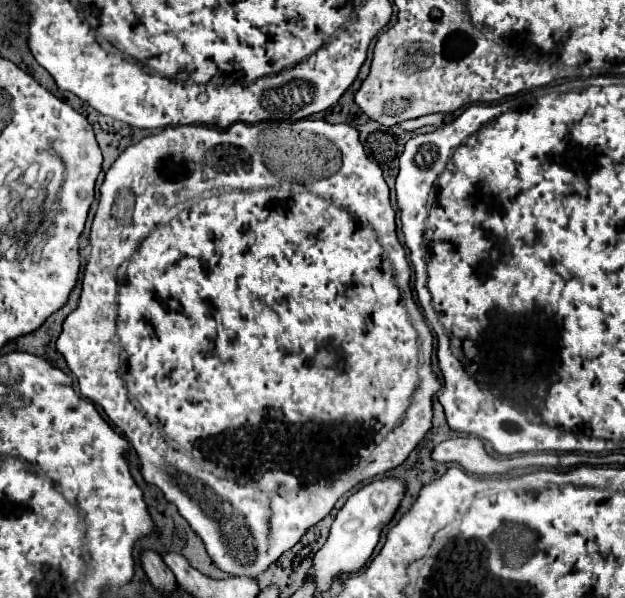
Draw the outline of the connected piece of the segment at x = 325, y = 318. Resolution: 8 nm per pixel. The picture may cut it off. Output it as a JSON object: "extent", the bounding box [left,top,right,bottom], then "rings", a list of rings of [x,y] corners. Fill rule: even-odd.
{"extent":[56,120,440,578],"rings":[[[298,120],[298,122],[288,122],[288,124],[286,124],[286,122],[262,122],[262,124],[244,124],[244,122],[240,122],[240,124],[232,124],[232,126],[228,126],[228,128],[224,128],[224,130],[216,130],[216,128],[210,128],[210,126],[168,126],[168,128],[166,128],[166,130],[162,130],[162,132],[160,132],[160,134],[154,134],[154,136],[146,136],[146,138],[142,138],[142,140],[140,140],[140,142],[138,142],[138,144],[132,144],[132,146],[128,146],[128,148],[126,148],[126,150],[124,150],[124,152],[122,152],[122,154],[120,154],[120,156],[118,156],[118,160],[116,160],[116,162],[114,162],[114,164],[112,164],[112,166],[110,166],[110,170],[108,170],[108,172],[106,172],[106,178],[104,178],[104,182],[102,182],[102,186],[100,186],[100,202],[98,202],[98,210],[96,210],[96,214],[94,214],[94,222],[92,222],[92,228],[90,228],[90,256],[88,256],[88,264],[86,264],[86,272],[84,272],[84,282],[82,282],[82,298],[80,298],[80,304],[78,304],[78,308],[76,308],[76,310],[74,310],[74,312],[72,312],[72,314],[68,314],[68,318],[66,318],[66,320],[64,320],[64,330],[62,330],[62,334],[60,334],[60,338],[58,338],[58,340],[56,340],[56,350],[58,350],[58,352],[60,352],[60,354],[62,354],[62,356],[64,356],[64,360],[66,360],[66,364],[68,364],[68,368],[70,368],[70,370],[72,370],[72,374],[74,374],[74,376],[76,376],[76,378],[78,378],[78,386],[80,386],[80,392],[82,392],[82,396],[84,396],[84,398],[88,398],[88,400],[90,400],[90,402],[94,402],[94,404],[96,404],[96,406],[102,406],[102,410],[104,410],[104,412],[106,412],[106,416],[108,416],[108,418],[110,418],[110,420],[112,420],[112,422],[114,422],[114,426],[116,426],[116,428],[120,428],[120,430],[122,430],[122,434],[124,434],[124,438],[128,438],[128,442],[130,442],[130,446],[132,446],[132,448],[134,448],[134,450],[136,450],[136,454],[138,454],[138,460],[140,460],[140,472],[142,472],[142,476],[144,476],[144,480],[146,480],[146,482],[148,482],[148,484],[154,484],[154,486],[158,486],[158,488],[160,488],[160,490],[162,490],[162,492],[164,492],[164,496],[166,496],[166,500],[168,500],[168,502],[172,502],[172,504],[176,504],[176,508],[178,508],[178,512],[180,512],[180,516],[184,516],[184,518],[186,518],[186,520],[188,520],[188,524],[190,524],[190,526],[192,526],[192,530],[194,530],[194,532],[196,532],[196,534],[198,534],[198,536],[200,536],[200,538],[202,538],[202,542],[204,542],[204,546],[206,546],[206,550],[208,550],[208,554],[210,554],[210,558],[212,558],[212,562],[214,562],[214,564],[216,564],[216,566],[218,566],[218,568],[220,568],[220,570],[224,570],[224,572],[228,572],[228,574],[234,574],[234,576],[250,576],[250,578],[256,578],[256,576],[258,576],[258,574],[260,574],[260,572],[264,572],[264,570],[266,570],[266,568],[268,568],[268,566],[270,566],[270,564],[272,564],[272,562],[274,562],[274,560],[278,560],[278,558],[280,558],[280,556],[282,556],[282,554],[284,554],[284,552],[286,552],[286,550],[290,550],[290,548],[292,548],[292,546],[296,546],[296,544],[298,544],[298,542],[300,542],[300,538],[302,538],[302,536],[304,536],[304,534],[306,534],[306,532],[308,532],[308,528],[312,528],[312,526],[314,526],[314,524],[318,524],[318,522],[320,522],[320,520],[324,520],[324,518],[326,518],[326,516],[328,516],[328,514],[330,514],[330,512],[332,512],[332,508],[334,508],[334,504],[336,504],[336,500],[338,500],[338,498],[340,498],[340,496],[342,496],[342,494],[346,494],[346,492],[348,492],[348,490],[350,490],[350,488],[354,488],[354,486],[358,486],[358,484],[360,484],[360,482],[364,482],[364,480],[368,480],[368,479],[372,479],[372,478],[374,478],[374,476],[378,476],[378,474],[384,474],[384,473],[385,473],[385,472],[387,472],[387,471],[389,471],[389,470],[391,470],[391,469],[394,469],[394,468],[396,468],[396,467],[397,467],[397,466],[399,466],[399,465],[400,465],[400,464],[402,464],[402,462],[404,462],[404,460],[406,460],[406,458],[408,458],[408,454],[410,454],[410,452],[412,452],[412,450],[414,450],[414,448],[416,448],[416,446],[418,446],[418,442],[420,442],[420,440],[422,440],[422,438],[424,438],[424,436],[426,436],[426,432],[428,432],[428,430],[430,430],[430,428],[432,428],[432,396],[434,396],[434,394],[436,394],[436,392],[438,392],[438,390],[440,390],[440,382],[438,382],[438,376],[436,376],[436,374],[434,374],[434,370],[432,370],[432,345],[433,345],[433,334],[432,334],[432,332],[431,332],[431,329],[430,329],[430,328],[429,328],[429,326],[428,326],[428,324],[427,324],[427,322],[426,322],[426,320],[425,320],[425,317],[424,317],[424,315],[423,315],[423,313],[422,313],[422,311],[421,311],[421,309],[420,309],[420,308],[418,308],[418,306],[416,306],[416,304],[414,304],[414,300],[412,300],[412,290],[410,290],[410,276],[412,276],[412,270],[410,270],[410,266],[408,266],[408,260],[406,260],[406,252],[404,252],[404,248],[402,248],[402,244],[400,244],[400,242],[398,242],[398,236],[396,236],[396,210],[394,210],[394,208],[392,208],[392,204],[390,204],[390,188],[388,188],[388,184],[386,184],[386,182],[384,182],[384,176],[382,176],[382,168],[380,168],[380,166],[378,166],[378,164],[374,164],[374,162],[372,162],[372,160],[368,160],[368,156],[366,156],[366,152],[364,152],[364,148],[362,148],[362,144],[360,144],[360,140],[358,140],[358,130],[356,130],[356,128],[354,128],[354,126],[350,126],[350,124],[328,124],[328,122],[324,122],[324,120]],[[308,148],[340,148],[340,168],[336,168],[336,172],[334,172],[334,174],[332,174],[332,176],[326,176],[326,180],[322,180],[322,182],[320,182],[320,180],[312,180],[312,186],[308,186],[308,184],[296,184],[296,176],[304,176],[304,172],[308,172],[308,168],[312,168],[312,164],[316,164],[316,160],[320,160],[320,156],[318,156],[318,152],[316,152],[316,154],[308,154]],[[162,184],[166,184],[166,188],[168,188],[168,186],[170,186],[170,190],[166,190],[166,192],[164,192],[164,190],[162,190]],[[348,198],[356,198],[356,218],[354,218],[354,212],[352,212],[352,210],[350,210],[350,208],[348,208]],[[276,204],[280,204],[280,212],[268,212],[268,208],[276,208]],[[346,418],[348,418],[348,428],[344,428],[344,432],[342,432],[342,436],[346,436],[346,438],[348,438],[348,440],[350,440],[350,444],[348,444],[348,446],[346,446],[346,444],[344,444],[344,446],[340,446],[340,444],[338,444],[338,442],[336,442],[336,438],[334,438],[334,436],[332,436],[332,434],[334,434],[334,428],[338,428],[338,426],[334,426],[334,424],[340,424],[340,422],[342,422],[342,424],[346,424]],[[250,424],[252,424],[252,426],[254,426],[254,428],[268,428],[268,430],[240,430],[240,428],[246,428],[246,426],[250,426]],[[226,446],[232,446],[232,450],[230,450],[230,454],[232,454],[232,456],[240,456],[240,464],[238,464],[238,468],[236,468],[236,466],[226,466],[226,468],[220,468],[220,466],[224,466],[224,450],[226,450]],[[277,495],[280,495],[280,498],[285,498],[285,499],[287,499],[287,500],[293,500],[293,499],[294,499],[294,498],[296,498],[296,508],[290,508],[290,512],[288,512],[288,508],[286,508],[286,512],[284,512],[284,510],[282,510],[282,508],[280,508],[280,510],[272,510],[272,500],[271,500],[271,499],[270,499],[270,497],[271,497],[271,498],[273,498],[273,497],[274,497],[274,496],[277,496]],[[272,520],[278,520],[278,526],[280,526],[280,532],[278,532],[278,534],[272,534]]]}

